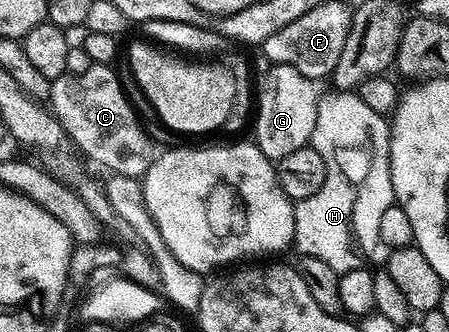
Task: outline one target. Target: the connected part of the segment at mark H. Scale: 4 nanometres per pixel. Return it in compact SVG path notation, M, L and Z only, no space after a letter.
M325 91L318 102L318 118L314 122L314 134L312 135L310 146L314 150L318 150L318 154L322 154L322 162L326 162L326 182L322 182L322 190L318 190L318 194L310 194L310 198L295 201L296 210L296 239L294 248L300 256L309 256L310 258L322 258L322 262L326 262L326 266L330 266L335 272L349 272L355 268L365 267L368 255L375 248L378 248L380 239L378 238L378 225L381 222L383 212L388 209L394 202L392 195L392 179L390 178L390 124L385 117L378 114L378 110L370 110L370 106L366 106L366 102L362 102L359 91Z

